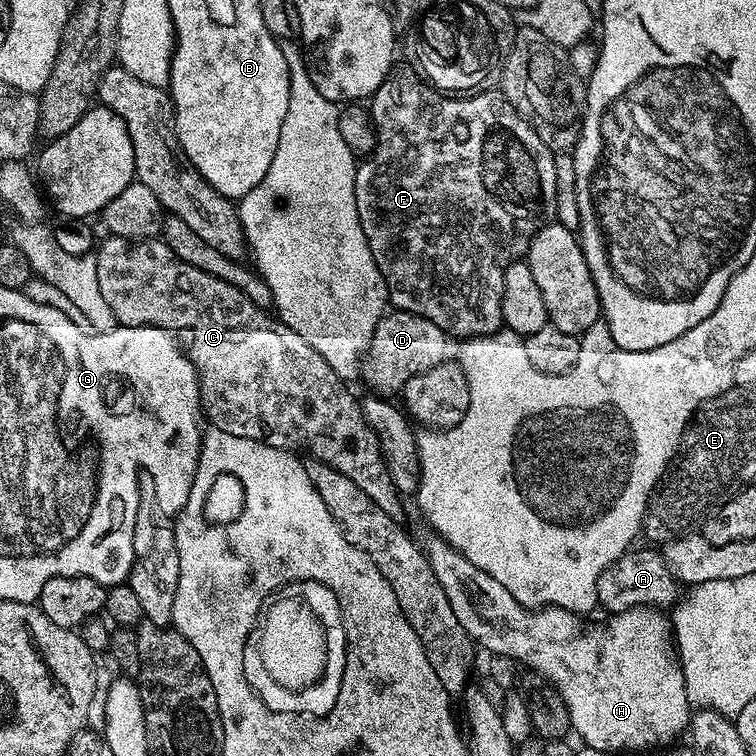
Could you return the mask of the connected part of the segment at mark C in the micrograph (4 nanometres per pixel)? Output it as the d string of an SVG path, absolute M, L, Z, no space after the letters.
M111 234L105 235L105 237L105 240L103 237L99 241L94 257L97 264L98 289L102 292L102 297L105 298L107 305L110 306L110 310L113 311L115 323L125 328L149 324L155 328L166 330L174 337L176 343L184 349L184 354L188 357L188 361L194 366L196 377L200 383L200 406L207 423L211 427L218 430L226 430L226 434L235 434L237 438L250 438L254 442L262 442L266 446L274 446L275 448L301 450L300 448L304 448L309 444L312 447L313 454L316 455L313 457L319 463L329 464L334 470L338 470L338 474L346 474L346 478L350 478L350 482L354 482L354 486L358 486L358 490L362 490L371 500L378 502L378 506L382 506L382 510L386 510L386 514L390 514L390 518L400 520L403 517L404 508L400 505L402 493L396 489L394 482L390 478L390 470L386 466L384 455L380 452L380 443L375 432L372 431L372 425L364 421L361 401L359 399L356 401L355 394L348 389L351 387L342 377L334 374L330 362L326 362L326 358L322 358L322 354L318 354L318 350L314 350L314 346L310 346L310 342L306 342L306 338L302 338L302 334L294 334L294 330L290 330L290 326L286 326L275 315L269 314L265 309L254 306L254 302L250 302L250 298L246 298L246 294L242 294L242 290L238 290L234 286L230 286L226 282L222 282L218 278L214 278L186 262L177 260L174 250L170 250L170 246L166 246L163 239L129 242L123 240L120 236Z

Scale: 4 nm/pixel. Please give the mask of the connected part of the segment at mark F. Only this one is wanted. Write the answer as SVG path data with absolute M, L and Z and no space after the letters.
M393 67L382 86L378 86L378 90L370 97L370 115L372 128L376 131L376 144L372 151L367 153L366 158L359 161L354 182L354 198L358 202L362 234L366 234L366 242L374 254L374 262L388 284L388 298L393 309L426 318L449 337L489 336L501 331L506 324L504 282L508 267L517 263L527 253L530 242L539 228L545 228L556 220L553 193L548 190L539 192L536 189L540 180L554 180L556 156L553 149L544 144L542 138L538 138L531 123L521 116L499 91L480 90L475 94L445 94L421 79L415 67L407 67Z

